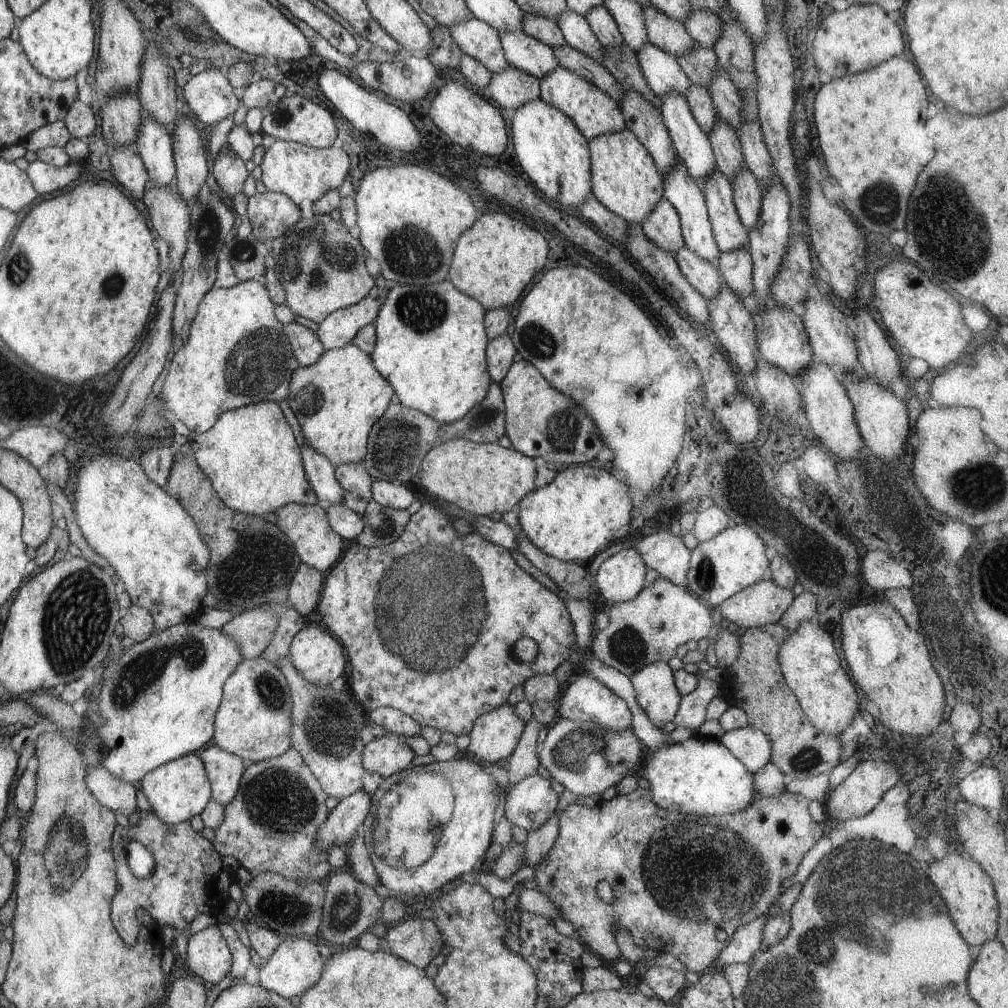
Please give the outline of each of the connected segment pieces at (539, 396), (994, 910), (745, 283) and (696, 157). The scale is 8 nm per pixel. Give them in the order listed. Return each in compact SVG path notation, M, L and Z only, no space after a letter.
M515 361L499 383L505 405L506 434L512 449L529 458L544 458L546 463L586 464L606 448L594 420L574 398L562 394L530 362Z
M962 850L948 854L946 858L930 866L928 880L946 904L948 914L959 934L970 947L982 947L984 942L996 939L999 918L999 904L994 886L984 870L969 856L962 856Z
M749 248L721 253L718 267L722 283L730 286L740 299L753 292L753 263Z
M670 92L670 94L662 94L658 98L660 98L659 110L662 114L668 135L670 136L672 147L676 154L682 158L688 174L702 187L702 184L706 182L706 176L710 176L712 170L717 168L708 135L706 135L706 132L702 130L691 114L685 96L678 94L678 92Z

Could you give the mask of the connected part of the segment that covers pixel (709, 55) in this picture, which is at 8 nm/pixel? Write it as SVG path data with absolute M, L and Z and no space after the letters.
M695 43L677 57L677 62L691 84L708 89L717 70L717 57L712 48L702 48Z

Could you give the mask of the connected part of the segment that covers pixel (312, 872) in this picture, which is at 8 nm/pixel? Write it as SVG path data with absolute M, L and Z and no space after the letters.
M294 748L279 757L252 763L247 766L241 778L240 792L225 806L224 820L215 830L213 846L222 858L236 858L252 877L271 872L295 881L320 881L333 869L328 863L327 853L317 849L318 830L328 820L331 812L325 805L326 798L327 794L318 779Z

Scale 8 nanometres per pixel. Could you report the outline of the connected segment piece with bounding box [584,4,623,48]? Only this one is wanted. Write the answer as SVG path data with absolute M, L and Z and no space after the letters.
M602 5L594 6L586 16L586 21L600 45L604 48L618 48L622 46L623 37L610 12Z

